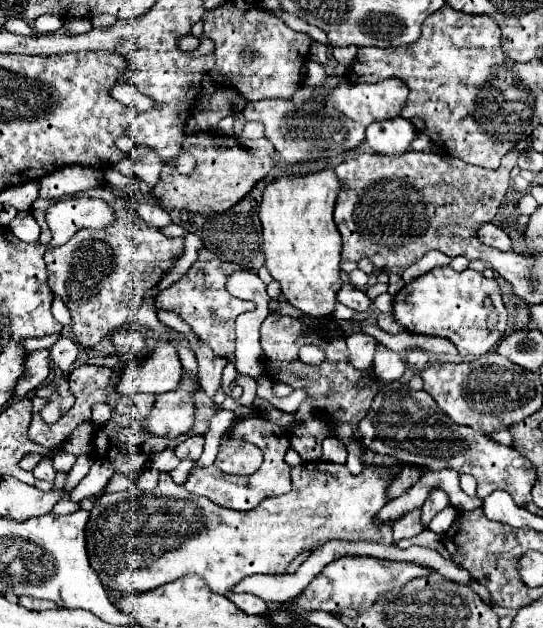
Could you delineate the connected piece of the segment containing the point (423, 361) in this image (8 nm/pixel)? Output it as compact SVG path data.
M411 350L411 352L407 352L407 366L411 370L421 372L427 366L427 362L429 362L427 352L423 352L423 350Z

